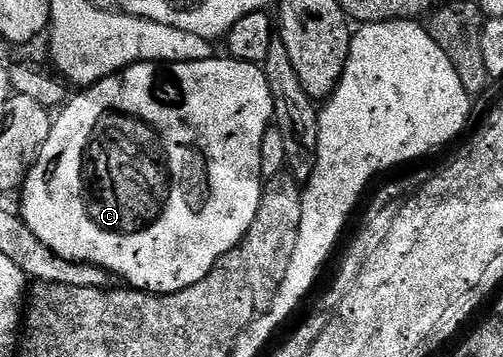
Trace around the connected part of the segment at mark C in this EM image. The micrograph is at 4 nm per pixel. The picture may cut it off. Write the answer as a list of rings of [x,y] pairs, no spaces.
[[[214,57],[203,61],[186,63],[132,63],[115,75],[94,83],[76,92],[78,95],[68,100],[56,112],[53,128],[37,155],[37,160],[29,169],[24,187],[20,188],[21,220],[57,255],[71,261],[90,263],[102,267],[110,276],[126,279],[130,288],[147,291],[151,295],[166,295],[187,289],[207,273],[231,249],[243,241],[255,213],[259,213],[259,201],[263,190],[263,178],[260,169],[260,146],[264,134],[269,131],[273,118],[273,94],[271,85],[265,76],[264,66],[256,63],[244,63],[228,57]]]

